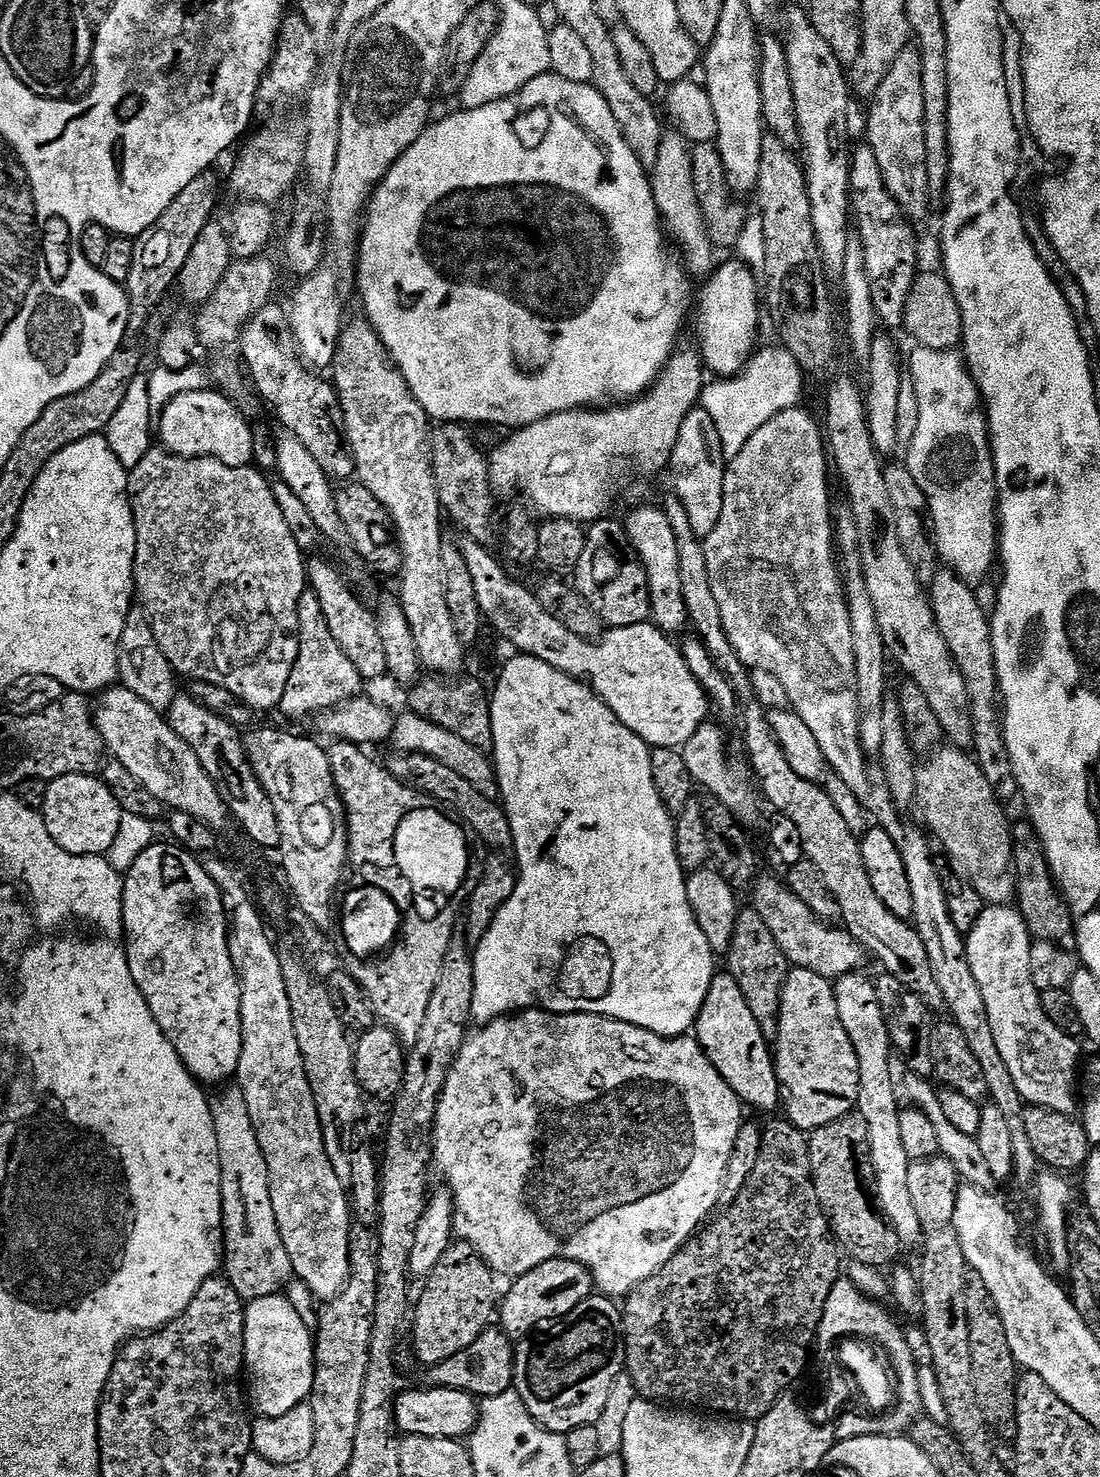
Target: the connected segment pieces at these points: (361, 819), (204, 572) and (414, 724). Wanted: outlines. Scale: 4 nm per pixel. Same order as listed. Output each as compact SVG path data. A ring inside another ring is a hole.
M352 744L352 796L344 800L352 800L350 807L346 809L346 827L350 833L350 852L353 857L360 860L376 860L380 852L389 851L390 845L395 838L396 827L409 814L410 811L424 806L422 800L408 798L401 777L396 777L385 765L378 764L370 758L363 747Z
M163 454L145 456L141 464L135 465L134 472L140 475L140 489L134 492L134 511L136 514L136 582L137 585L164 584L156 592L156 600L160 603L160 609L156 612L155 639L160 643L160 648L168 655L168 661L181 677L193 676L193 681L201 684L213 684L219 688L225 688L230 694L234 694L241 704L249 709L272 708L283 705L284 695L288 689L288 683L292 677L292 671L296 668L296 660L300 657L302 645L300 645L300 599L304 596L304 580L306 584L306 568L304 572L304 558L306 552L295 541L290 528L244 528L244 520L236 520L232 514L222 514L222 506L232 508L236 506L236 500L242 506L242 496L228 496L228 492L222 496L222 490L218 490L220 476L224 474L224 480L228 478L228 472L222 468L222 461L215 460L212 456L174 456Z
M405 711L405 716L397 715L392 725L391 747L396 747L395 751L408 756L429 756L437 764L446 766L454 770L462 778L466 778L483 796L496 798L500 795L500 786L496 782L496 769L493 761L488 760L481 749L470 746L470 742L462 742L458 734L454 734L448 728L443 728L440 724L430 722L426 718L417 716L415 712Z

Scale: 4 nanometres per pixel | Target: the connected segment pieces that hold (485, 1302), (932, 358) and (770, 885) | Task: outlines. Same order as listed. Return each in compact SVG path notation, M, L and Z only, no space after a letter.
M465 1242L465 1244L453 1243L451 1246L445 1248L444 1256L436 1264L434 1271L427 1277L426 1283L428 1285L424 1288L424 1293L420 1296L420 1301L415 1301L414 1304L414 1320L416 1316L416 1325L412 1328L412 1336L416 1339L416 1356L421 1360L425 1366L438 1366L443 1360L449 1360L454 1354L458 1354L462 1350L466 1350L466 1346L470 1346L470 1342L474 1342L483 1332L489 1331L490 1325L488 1324L492 1320L492 1315L496 1312L496 1280L498 1281L497 1273L493 1272L488 1267L487 1260L476 1251L475 1247L471 1243Z
M933 348L915 349L912 356L912 375L910 381L916 390L918 404L918 428L911 447L907 449L906 467L912 471L912 477L920 481L928 498L928 510L934 525L934 544L939 555L961 580L973 582L980 580L998 560L998 489L996 486L996 457L992 450L986 450L986 442L992 442L989 431L989 418L985 401L973 379L964 384L966 378L974 378L959 351L943 352Z
M761 875L756 884L756 912L759 919L772 932L772 937L788 957L789 965L805 968L814 974L822 974L826 979L835 981L841 976L855 972L864 960L864 948L855 940L857 937L843 927L832 928L831 923L815 916L806 902L792 892L783 879L776 876Z

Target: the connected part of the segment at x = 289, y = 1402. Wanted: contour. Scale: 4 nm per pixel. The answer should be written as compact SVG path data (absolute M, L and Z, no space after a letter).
M287 1295L267 1296L251 1301L244 1309L244 1372L250 1404L261 1412L261 1417L271 1418L290 1414L312 1395L312 1383L316 1377L316 1349L314 1332L304 1321L304 1316L287 1300Z

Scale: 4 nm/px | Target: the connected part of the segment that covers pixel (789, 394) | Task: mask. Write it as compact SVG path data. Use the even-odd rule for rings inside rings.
M786 346L761 347L749 357L747 368L736 377L714 380L701 392L701 409L715 424L722 438L725 459L739 454L743 446L770 420L786 410L797 407L804 396L805 365Z

